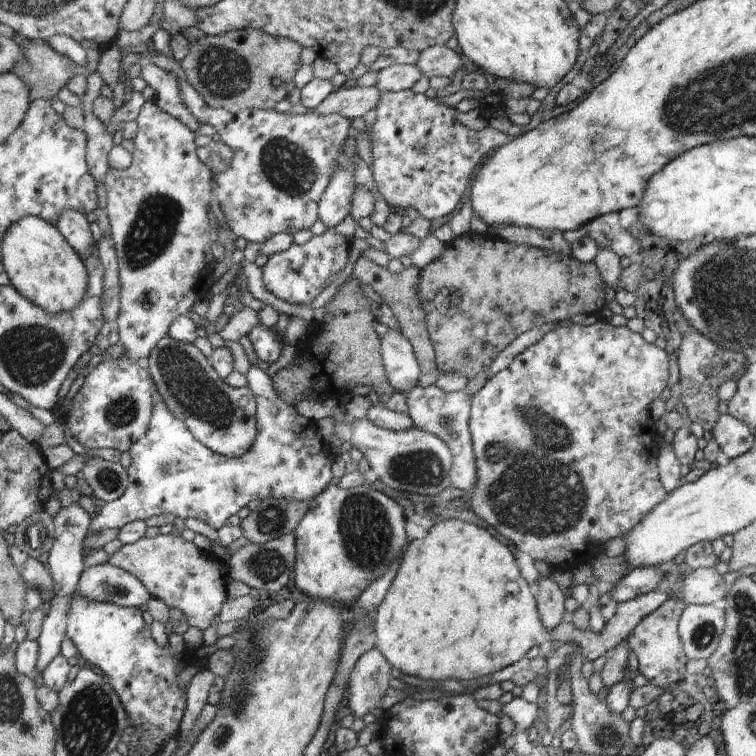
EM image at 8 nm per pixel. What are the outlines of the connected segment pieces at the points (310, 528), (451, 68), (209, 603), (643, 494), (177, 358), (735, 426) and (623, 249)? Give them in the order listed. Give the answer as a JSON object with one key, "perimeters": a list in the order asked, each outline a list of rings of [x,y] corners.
{"perimeters":[[[[370,485],[349,489],[327,486],[309,501],[305,515],[293,532],[297,550],[292,576],[294,584],[313,599],[330,600],[345,606],[354,604],[368,586],[384,575],[389,566],[399,560],[398,556],[407,550],[406,521],[403,508]]],[[[434,45],[421,51],[416,66],[426,78],[432,76],[452,78],[462,68],[465,68],[466,73],[474,69],[468,65],[465,66],[460,55],[447,45]]],[[[177,534],[142,537],[138,542],[122,545],[109,555],[107,562],[138,578],[152,598],[162,600],[168,608],[179,608],[189,620],[190,627],[206,630],[227,600],[226,585],[230,578],[226,562]]],[[[597,320],[589,326],[573,324],[546,333],[535,344],[527,347],[514,357],[512,363],[489,378],[484,386],[473,394],[469,429],[473,442],[473,453],[477,470],[477,483],[473,490],[471,511],[497,530],[504,541],[519,551],[528,553],[533,560],[542,560],[553,569],[571,568],[578,565],[578,556],[594,556],[594,548],[600,548],[607,540],[616,536],[624,537],[669,493],[662,486],[657,467],[657,436],[661,426],[652,418],[649,406],[660,397],[667,386],[668,354],[666,349],[644,340],[641,333],[632,332],[628,327],[617,327],[607,320]]],[[[167,334],[152,348],[148,360],[149,375],[167,409],[185,424],[196,440],[228,458],[243,457],[252,448],[257,435],[257,402],[247,386],[235,389],[227,385],[212,368],[208,354]]],[[[719,415],[712,430],[721,451],[731,459],[742,456],[752,448],[754,431],[730,415]]],[[[610,213],[579,226],[571,231],[565,231],[563,237],[570,244],[573,240],[589,236],[597,242],[597,245],[608,246],[608,250],[614,251],[619,257],[626,256],[632,261],[638,261],[640,243],[626,230],[619,221],[616,213]]]]}

